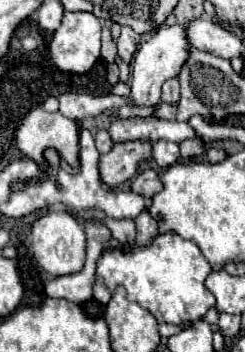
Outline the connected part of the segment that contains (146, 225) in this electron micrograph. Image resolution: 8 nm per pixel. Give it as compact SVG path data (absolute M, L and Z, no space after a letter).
M146 209L136 217L136 227L138 227L138 235L136 235L136 241L134 241L136 247L150 245L152 239L158 235L158 225Z

